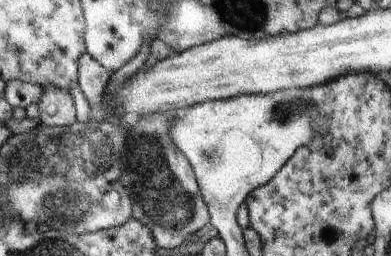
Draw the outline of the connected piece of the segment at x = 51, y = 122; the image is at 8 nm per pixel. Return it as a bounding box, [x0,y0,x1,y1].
[38,84,76,126]

